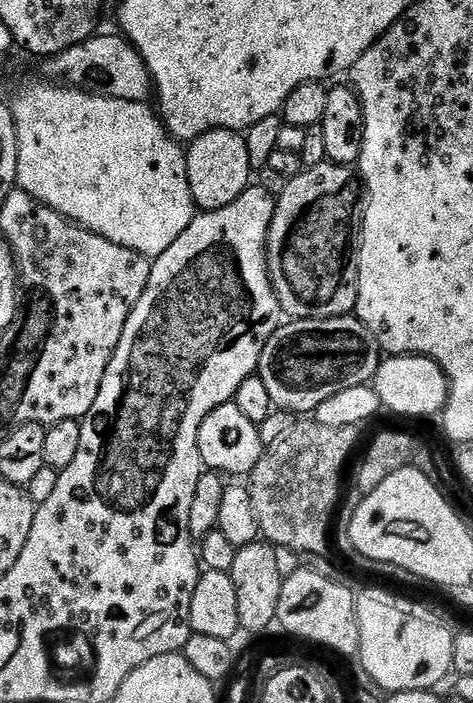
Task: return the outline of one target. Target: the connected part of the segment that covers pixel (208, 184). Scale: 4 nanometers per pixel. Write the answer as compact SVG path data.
M212 128L187 145L186 155L190 194L197 209L205 212L222 210L222 206L230 206L234 198L238 198L249 188L253 179L254 170L250 166L250 153L246 151L246 142L241 133L231 132L225 128Z

